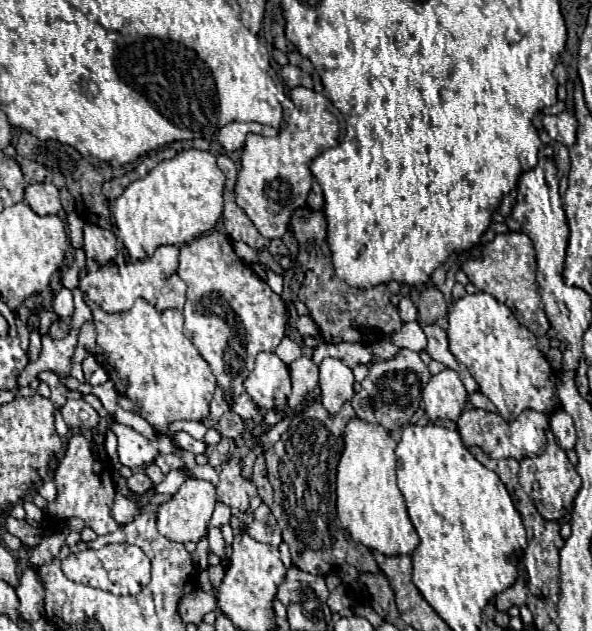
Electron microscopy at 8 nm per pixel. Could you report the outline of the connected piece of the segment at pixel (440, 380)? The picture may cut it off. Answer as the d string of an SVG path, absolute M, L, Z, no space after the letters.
M443 369L423 389L423 403L429 419L457 421L467 403L467 391L453 369Z

